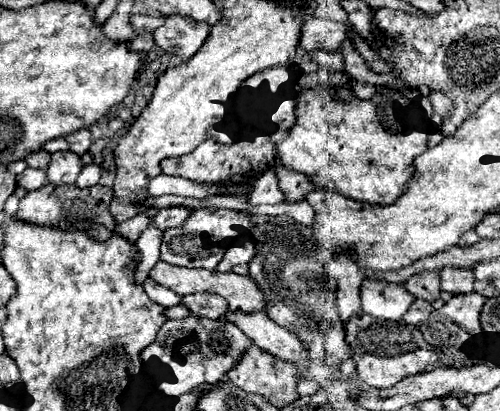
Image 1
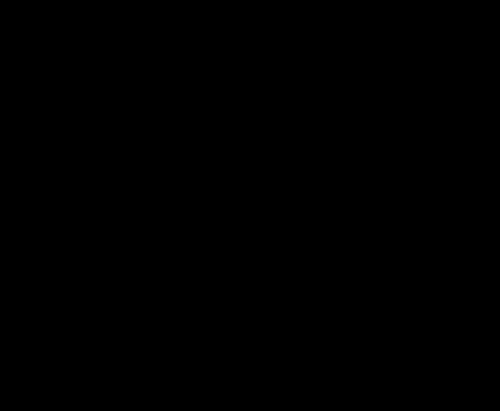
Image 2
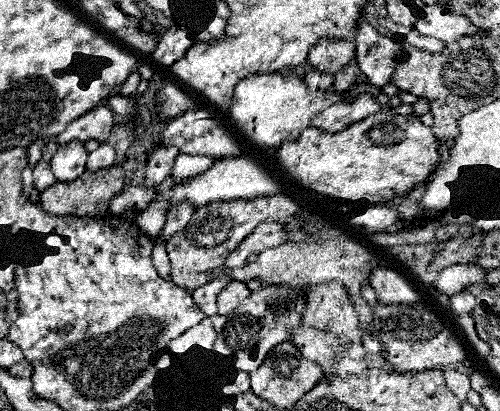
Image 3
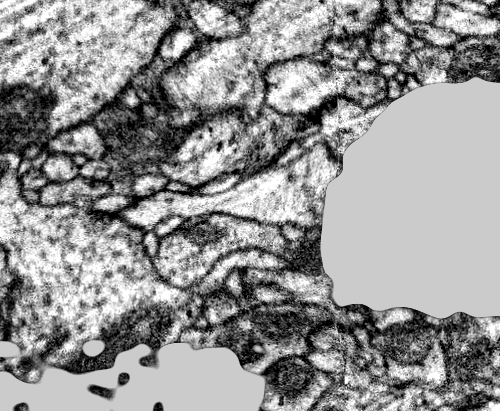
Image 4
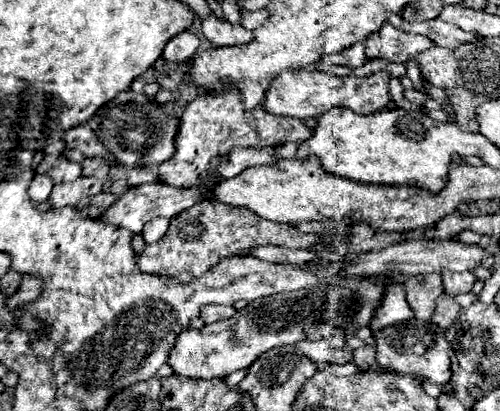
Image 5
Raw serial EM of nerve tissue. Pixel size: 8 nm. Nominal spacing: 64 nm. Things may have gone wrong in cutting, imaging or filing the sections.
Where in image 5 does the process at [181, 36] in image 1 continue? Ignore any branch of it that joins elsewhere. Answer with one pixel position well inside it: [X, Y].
[183, 48]

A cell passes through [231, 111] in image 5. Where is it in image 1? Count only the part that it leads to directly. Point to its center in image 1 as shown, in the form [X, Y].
[252, 155]

